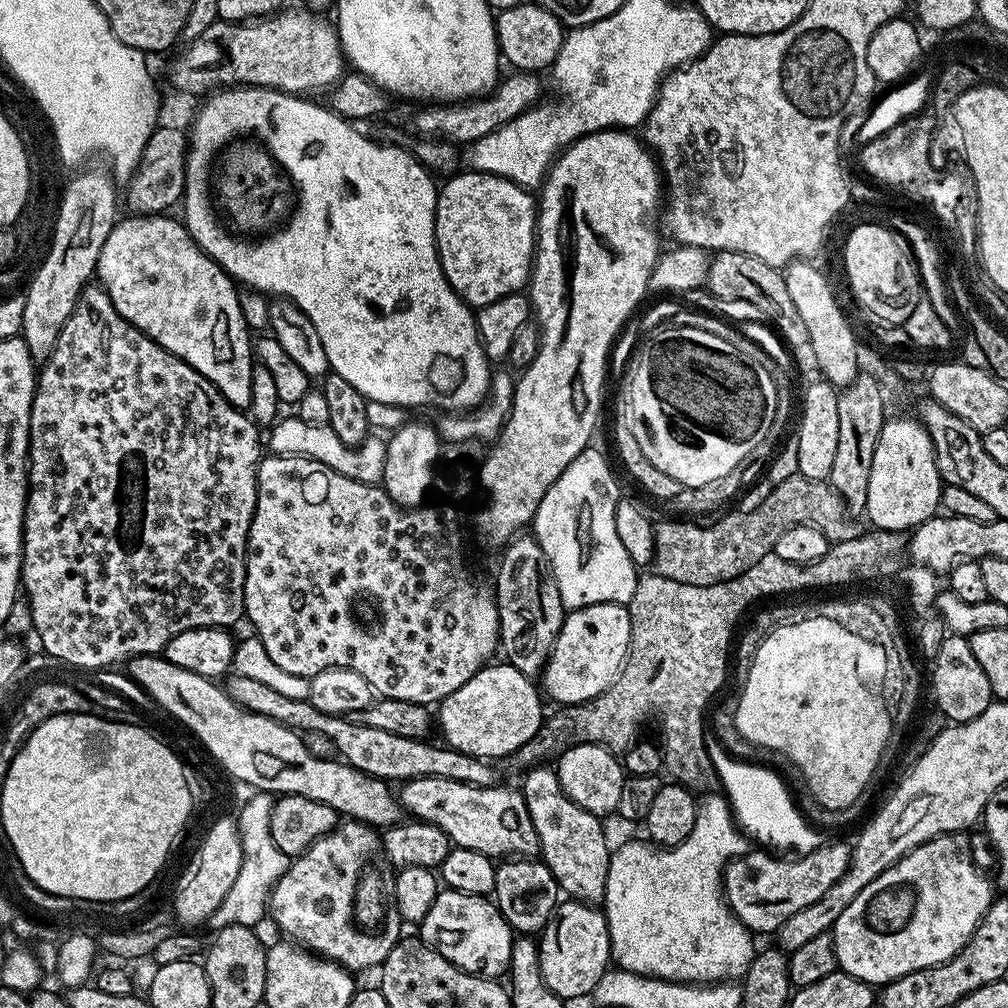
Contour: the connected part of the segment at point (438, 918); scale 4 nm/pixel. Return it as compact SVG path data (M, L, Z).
M442 890L434 906L430 906L430 914L420 921L418 931L419 939L464 972L489 978L500 978L507 973L514 933L491 899Z

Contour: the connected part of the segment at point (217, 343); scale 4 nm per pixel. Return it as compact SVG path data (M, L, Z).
M132 214L129 217L129 220L121 219L112 227L110 234L106 238L106 242L102 246L102 254L98 254L95 275L98 277L98 280L100 276L101 281L99 280L99 283L102 285L104 291L107 292L110 302L114 302L118 314L122 314L122 318L130 321L139 332L145 332L151 340L161 344L167 352L173 352L178 359L185 360L195 372L207 378L234 407L241 410L247 409L252 394L250 378L252 377L252 365L254 363L254 344L251 339L248 341L250 329L242 318L237 285L223 268L218 267L197 246L194 238L189 234L187 228L184 227L179 219L171 220L171 215L168 214Z

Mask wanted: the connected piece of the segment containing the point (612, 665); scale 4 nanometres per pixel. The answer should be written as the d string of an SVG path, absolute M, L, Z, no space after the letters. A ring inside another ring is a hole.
M595 604L569 611L542 673L547 699L557 700L560 706L581 704L605 692L628 656L631 629L630 614L622 604Z

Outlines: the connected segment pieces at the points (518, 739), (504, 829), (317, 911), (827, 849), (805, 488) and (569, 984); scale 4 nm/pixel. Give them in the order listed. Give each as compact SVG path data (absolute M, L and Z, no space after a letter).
M507 662L489 663L470 678L454 694L438 705L438 732L444 735L447 747L471 756L511 757L523 744L530 742L544 722L546 709L540 705L542 692L533 681Z
M427 776L403 781L398 788L398 803L409 817L433 824L442 829L451 838L453 845L466 850L478 850L493 858L536 858L540 856L540 839L534 830L530 810L526 810L523 791L497 786L479 788L466 782L447 780L441 776Z
M351 818L345 819L343 822L337 823L333 832L328 832L315 840L302 855L295 857L289 863L288 868L282 874L282 878L278 881L272 892L268 896L267 911L270 913L272 921L276 924L277 929L281 933L285 932L289 941L295 942L297 945L303 946L307 951L324 957L325 960L332 960L336 964L341 964L342 967L348 969L353 974L359 974L363 968L375 969L377 966L384 963L384 960L390 954L393 946L402 939L402 921L398 914L398 902L394 898L394 882L396 881L396 872L394 866L389 862L388 855L384 853L384 842L381 833L377 831L371 824L364 824L360 820Z
M830 842L813 852L790 858L792 860L779 860L779 855L768 850L758 851L762 852L750 850L737 860L731 860L724 870L724 894L728 904L753 934L775 933L788 921L790 914L798 914L798 910L806 910L806 906L818 902L818 898L842 878L852 861L849 845Z
M802 475L786 478L786 482L778 482L766 498L756 508L748 508L744 512L732 512L713 524L695 524L692 518L666 518L661 524L657 523L652 530L652 563L651 567L662 578L674 578L674 582L686 582L686 586L710 586L719 584L721 580L730 580L741 572L750 570L762 558L773 555L778 538L786 530L799 524L814 526L822 530L829 542L858 538L862 531L855 515L849 514L841 504L839 496L833 490L828 480L811 480Z
M565 899L556 905L556 913L548 919L548 925L539 933L540 965L542 966L542 978L554 994L558 994L565 1002L576 1000L579 996L595 993L605 972L609 971L612 960L612 943L610 942L610 930L608 919L603 911L591 903L580 903L574 899Z

